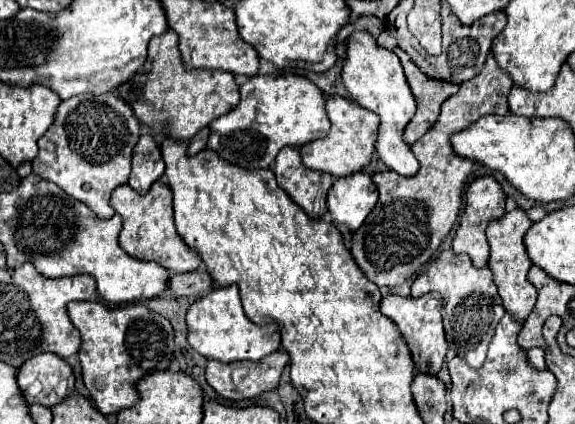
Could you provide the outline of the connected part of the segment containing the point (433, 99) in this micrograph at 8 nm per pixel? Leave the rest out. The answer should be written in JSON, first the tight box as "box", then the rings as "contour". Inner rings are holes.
{"box":[394,48,460,144],"contour":[[[396,48],[394,52],[398,54],[398,58],[404,66],[406,80],[412,88],[416,102],[418,102],[418,110],[416,110],[414,118],[410,120],[410,124],[406,126],[406,134],[404,134],[404,140],[408,144],[414,144],[436,124],[436,118],[440,116],[442,102],[448,96],[456,94],[460,90],[460,84],[430,78],[430,76],[422,74],[422,70],[412,62],[412,58],[402,48]]]}

